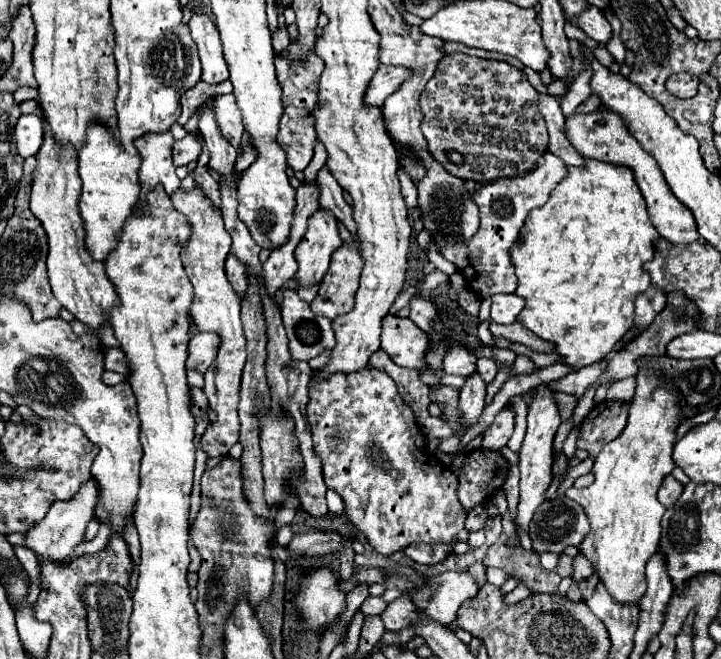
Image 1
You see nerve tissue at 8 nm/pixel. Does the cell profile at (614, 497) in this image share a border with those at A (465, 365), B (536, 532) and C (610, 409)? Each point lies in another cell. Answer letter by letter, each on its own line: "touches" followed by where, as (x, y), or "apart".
A: apart
B: touches (585, 514)
C: touches (617, 435)

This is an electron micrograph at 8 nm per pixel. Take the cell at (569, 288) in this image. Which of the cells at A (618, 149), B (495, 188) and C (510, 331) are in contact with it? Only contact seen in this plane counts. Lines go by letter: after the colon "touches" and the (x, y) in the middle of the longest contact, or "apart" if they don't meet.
A: touches (637, 186)
B: touches (523, 225)
C: touches (535, 334)

